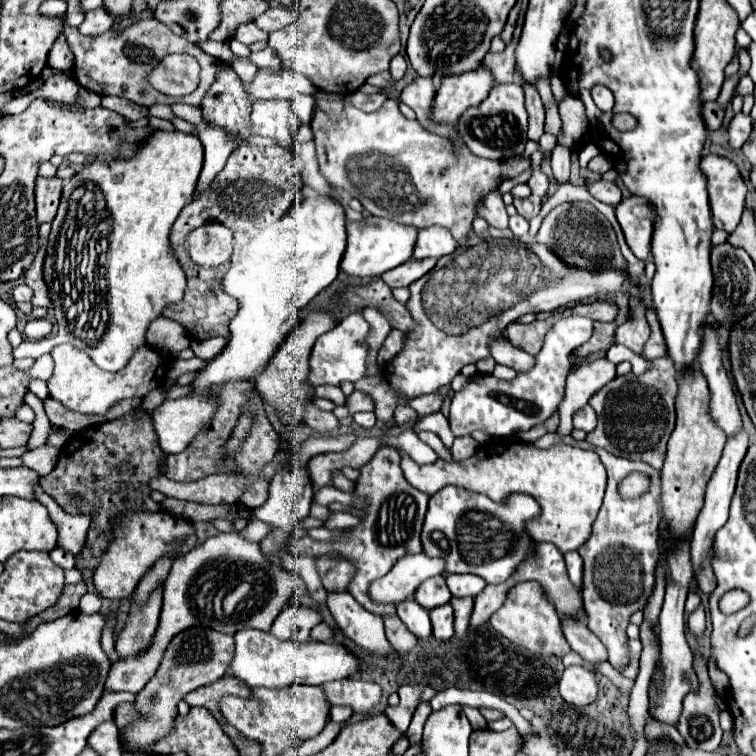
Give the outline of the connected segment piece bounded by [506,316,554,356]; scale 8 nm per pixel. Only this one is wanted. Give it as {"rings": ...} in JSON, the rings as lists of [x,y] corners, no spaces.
{"rings":[[[552,316],[550,320],[544,322],[532,322],[532,324],[520,324],[520,322],[512,322],[506,328],[506,338],[510,340],[510,344],[522,348],[524,352],[536,356],[544,344],[544,336],[550,330],[550,326],[554,324]]]}

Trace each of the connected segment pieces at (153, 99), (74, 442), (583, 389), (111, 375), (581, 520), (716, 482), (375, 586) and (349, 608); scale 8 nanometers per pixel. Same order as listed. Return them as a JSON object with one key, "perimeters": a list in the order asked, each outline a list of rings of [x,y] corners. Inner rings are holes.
{"perimeters":[[[[148,18],[148,20],[140,20],[134,22],[132,26],[124,28],[122,32],[114,32],[108,30],[104,34],[98,36],[82,36],[78,32],[78,28],[72,28],[68,24],[64,24],[62,34],[66,36],[66,42],[74,54],[74,68],[72,68],[72,76],[74,80],[86,88],[92,90],[100,96],[120,96],[120,98],[128,98],[132,102],[138,102],[140,106],[154,106],[154,104],[176,104],[176,102],[184,102],[184,104],[192,104],[192,106],[200,106],[200,100],[204,98],[204,92],[212,86],[212,82],[216,80],[216,74],[220,70],[230,68],[228,64],[224,64],[222,60],[216,60],[212,56],[208,56],[206,52],[202,52],[196,44],[172,34],[164,24],[160,24],[156,18]],[[172,52],[186,52],[190,56],[194,56],[196,60],[200,60],[202,66],[202,74],[200,74],[200,86],[182,98],[172,98],[166,94],[160,94],[158,90],[154,90],[146,76],[148,72],[166,56]]],[[[134,408],[122,418],[106,420],[102,424],[76,432],[62,446],[56,468],[48,476],[40,478],[40,486],[54,500],[58,500],[60,506],[70,506],[70,492],[78,492],[78,496],[82,498],[80,506],[84,508],[86,504],[90,504],[90,510],[94,510],[86,548],[80,556],[76,556],[78,570],[94,570],[98,566],[100,556],[108,544],[110,520],[114,516],[124,510],[160,510],[160,504],[150,498],[152,490],[148,482],[160,474],[162,458],[164,452],[158,446],[152,414],[144,412],[142,408]]],[[[606,358],[586,364],[586,366],[580,366],[576,372],[572,372],[568,376],[566,398],[562,400],[562,404],[558,408],[560,434],[572,432],[572,414],[576,412],[576,408],[582,408],[584,404],[588,404],[590,396],[614,378],[616,378],[616,366],[612,362],[608,362]]],[[[148,342],[142,344],[140,348],[136,348],[136,352],[128,360],[128,364],[118,372],[100,370],[86,352],[78,350],[72,344],[56,346],[52,350],[52,358],[56,362],[52,380],[48,380],[52,398],[62,402],[66,408],[82,412],[82,414],[104,414],[112,404],[120,402],[124,398],[146,396],[150,390],[154,390],[162,384],[162,380],[166,376],[166,368],[168,368],[168,362],[162,356],[162,352],[158,352]]],[[[492,442],[480,446],[474,456],[460,462],[436,460],[426,466],[418,466],[402,452],[402,470],[406,480],[428,496],[444,488],[444,484],[484,492],[494,502],[504,502],[514,492],[534,496],[540,504],[540,514],[526,524],[526,532],[536,542],[552,542],[562,554],[578,550],[588,540],[606,488],[606,472],[600,458],[592,450],[580,450],[564,442],[544,450],[524,442],[506,446]]],[[[738,430],[738,434],[730,436],[726,440],[726,446],[724,446],[724,452],[722,452],[722,458],[716,466],[716,472],[710,476],[708,480],[708,488],[706,488],[706,494],[704,494],[704,508],[700,510],[700,516],[696,518],[696,524],[694,524],[694,534],[692,534],[692,544],[690,544],[690,552],[692,552],[692,564],[694,564],[694,570],[700,570],[702,562],[706,560],[706,556],[710,554],[712,550],[712,544],[714,544],[714,536],[716,532],[726,524],[728,520],[728,508],[730,508],[730,500],[732,500],[732,492],[736,488],[736,476],[738,476],[738,466],[740,466],[740,460],[744,458],[744,452],[748,448],[748,434],[746,430]]],[[[408,554],[396,560],[386,576],[370,582],[368,596],[372,596],[372,602],[376,604],[398,604],[412,598],[424,580],[438,574],[444,574],[444,560],[424,554]]],[[[328,592],[326,602],[338,628],[348,638],[380,656],[388,656],[392,652],[392,646],[384,636],[382,618],[378,614],[372,614],[356,604],[348,592]]]]}

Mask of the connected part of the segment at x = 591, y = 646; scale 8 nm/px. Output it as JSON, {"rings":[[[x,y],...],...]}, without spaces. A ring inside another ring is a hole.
{"rings":[[[564,620],[562,630],[564,630],[564,636],[566,636],[570,648],[576,654],[580,654],[586,662],[598,664],[608,658],[604,644],[600,644],[600,640],[596,636],[592,636],[592,632],[588,630],[588,626],[582,620]]]}

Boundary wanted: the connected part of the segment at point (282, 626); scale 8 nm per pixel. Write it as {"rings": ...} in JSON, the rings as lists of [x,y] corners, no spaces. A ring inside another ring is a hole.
{"rings":[[[302,604],[286,606],[272,624],[272,634],[280,640],[308,640],[312,626],[322,622],[322,614],[316,608],[308,608]]]}

